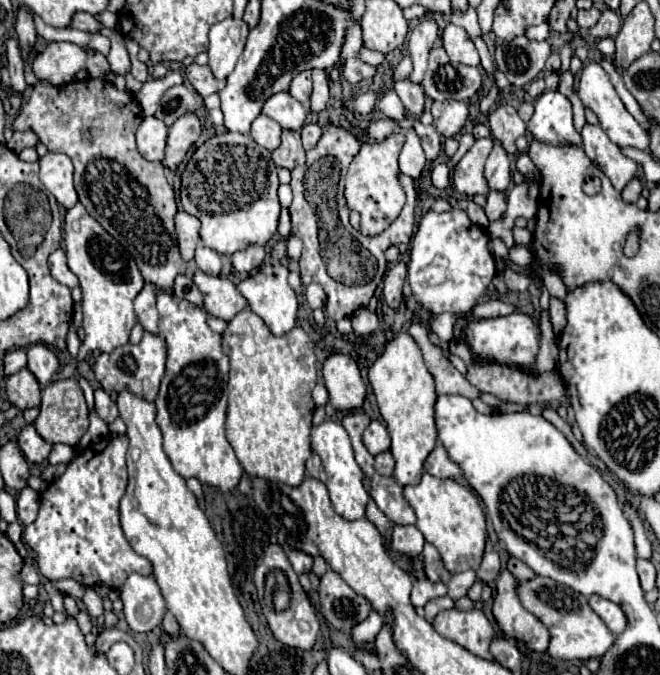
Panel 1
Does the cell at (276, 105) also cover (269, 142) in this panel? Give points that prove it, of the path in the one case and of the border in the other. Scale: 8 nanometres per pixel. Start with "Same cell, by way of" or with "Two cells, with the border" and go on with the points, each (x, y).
Two cells, with the border (261, 114), (267, 115), (268, 117), (270, 117), (270, 119), (274, 119), (274, 121), (277, 121), (283, 127), (283, 130)

